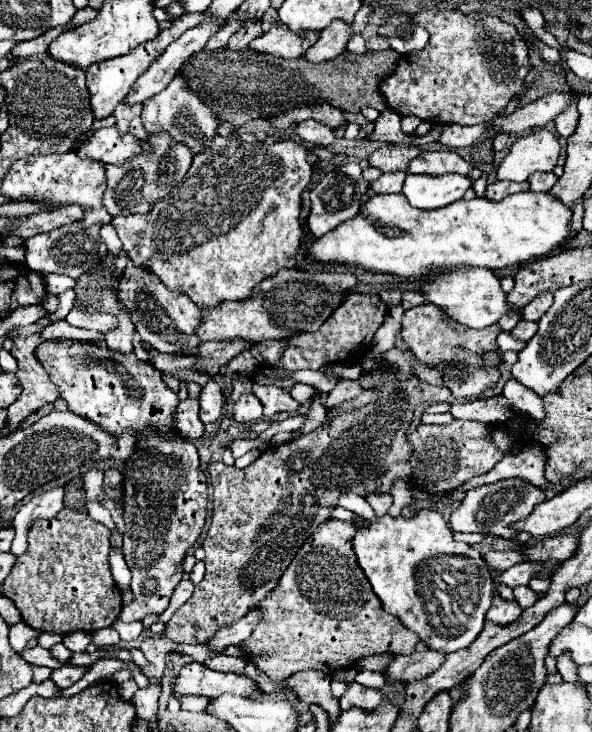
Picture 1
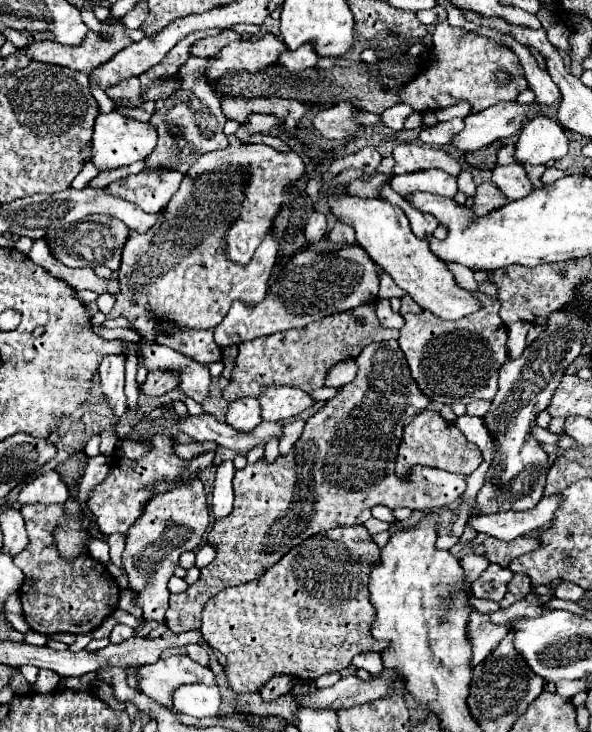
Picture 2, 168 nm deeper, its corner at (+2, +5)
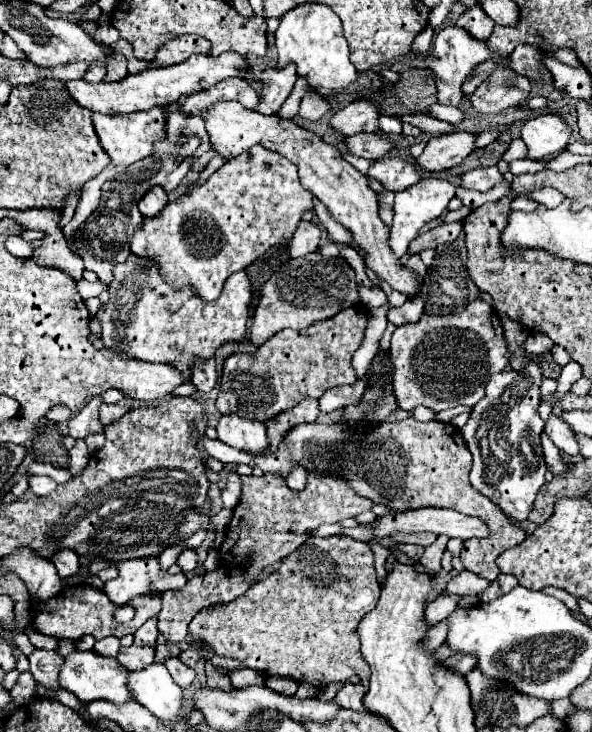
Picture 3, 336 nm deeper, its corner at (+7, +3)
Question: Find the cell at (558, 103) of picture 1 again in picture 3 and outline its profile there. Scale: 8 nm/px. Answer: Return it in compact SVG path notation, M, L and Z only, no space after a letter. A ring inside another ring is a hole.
M453 132L441 134L427 142L425 152L417 158L419 168L439 172L453 166L459 166L473 150L477 150L477 134L471 132Z

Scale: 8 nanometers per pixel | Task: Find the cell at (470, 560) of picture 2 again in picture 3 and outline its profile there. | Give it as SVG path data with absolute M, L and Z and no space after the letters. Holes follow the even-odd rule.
M439 594L433 602L429 602L429 606L425 610L427 622L435 626L443 618L447 618L459 606L459 600L461 600L461 596L457 596L457 594Z

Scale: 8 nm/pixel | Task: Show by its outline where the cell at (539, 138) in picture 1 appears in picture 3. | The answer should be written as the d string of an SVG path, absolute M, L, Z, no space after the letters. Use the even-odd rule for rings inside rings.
M537 116L521 126L521 140L527 146L527 158L545 158L567 148L571 128L557 116Z

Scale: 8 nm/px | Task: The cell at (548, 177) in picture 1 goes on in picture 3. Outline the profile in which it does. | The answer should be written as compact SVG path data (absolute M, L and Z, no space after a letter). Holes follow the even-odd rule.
M489 166L489 168L477 168L477 170L463 174L461 186L469 188L469 190L477 190L477 192L487 192L495 184L501 184L501 182L503 182L503 174L499 172L499 168Z

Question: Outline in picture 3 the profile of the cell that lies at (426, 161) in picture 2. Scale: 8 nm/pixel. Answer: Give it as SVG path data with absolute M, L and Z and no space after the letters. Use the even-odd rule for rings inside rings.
M385 156L379 158L367 172L367 176L379 180L387 190L405 190L421 180L421 172L417 164L401 158L401 156Z

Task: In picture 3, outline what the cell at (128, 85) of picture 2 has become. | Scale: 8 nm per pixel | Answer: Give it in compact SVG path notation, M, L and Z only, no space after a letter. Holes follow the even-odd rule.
M117 54L115 60L109 64L109 72L105 76L105 82L121 82L127 76L129 76L129 72L127 72L127 60L125 60L125 56Z

